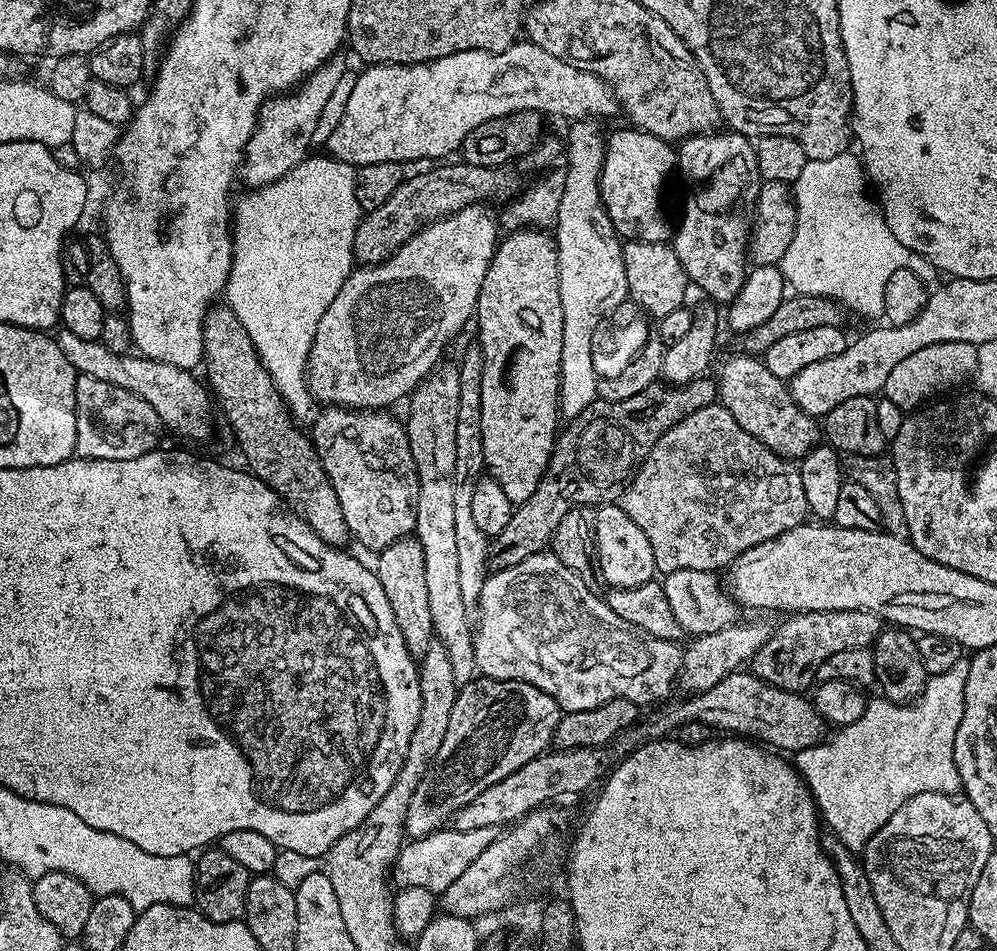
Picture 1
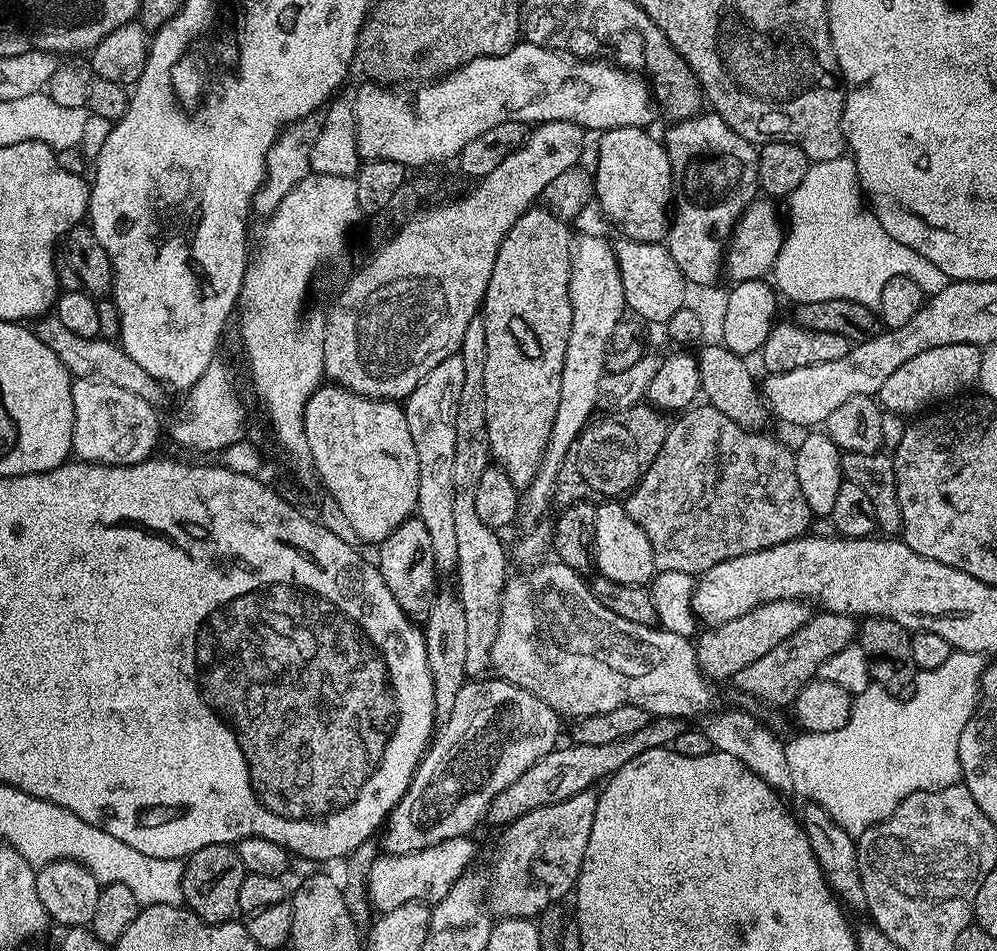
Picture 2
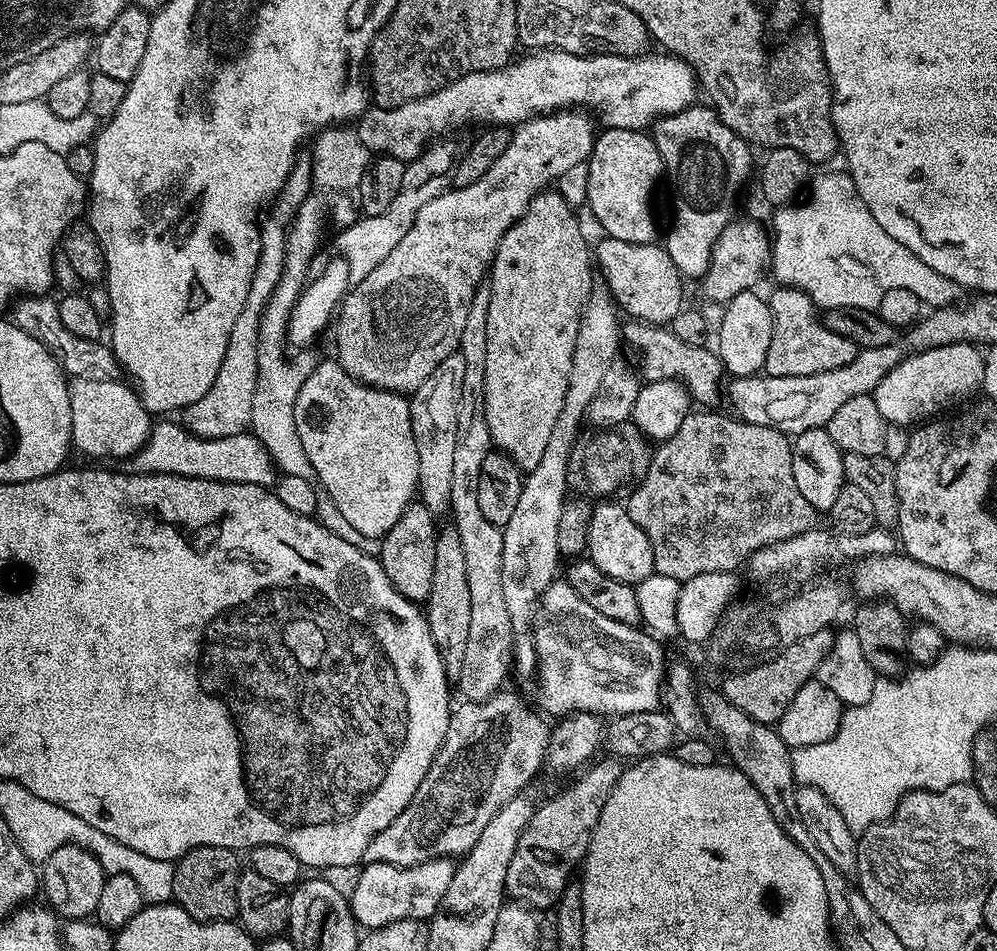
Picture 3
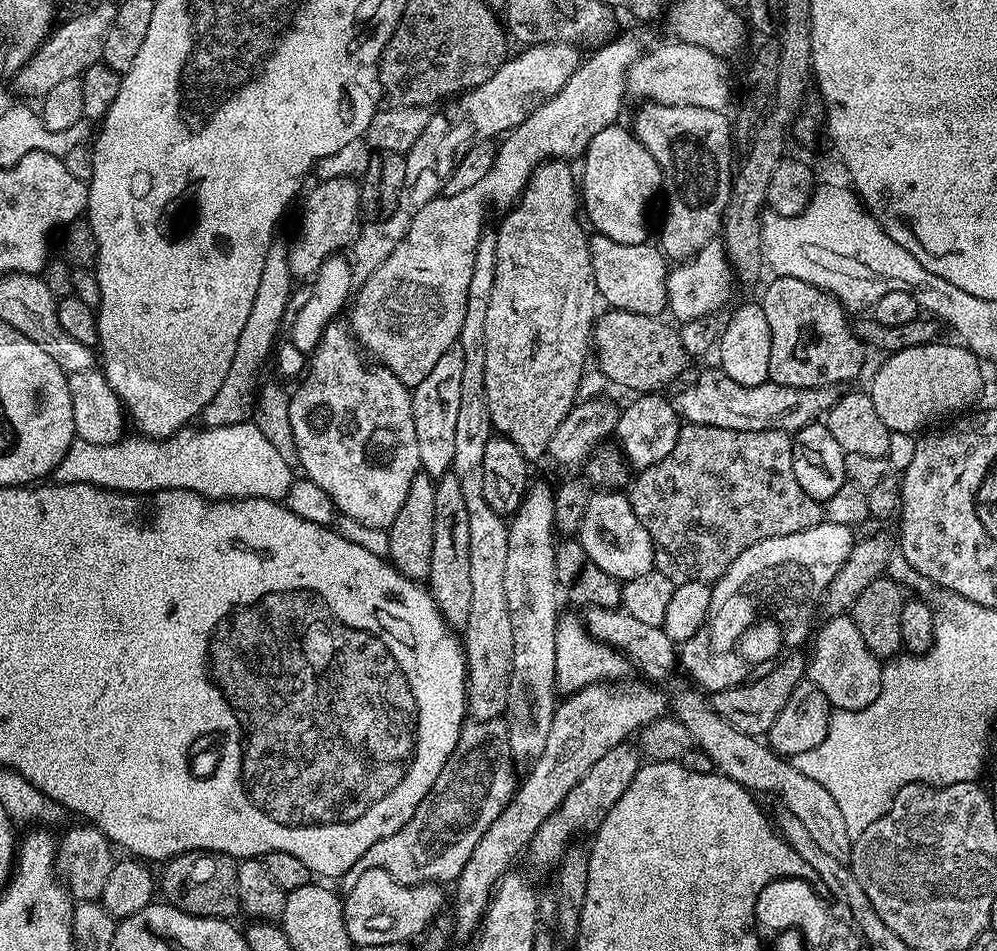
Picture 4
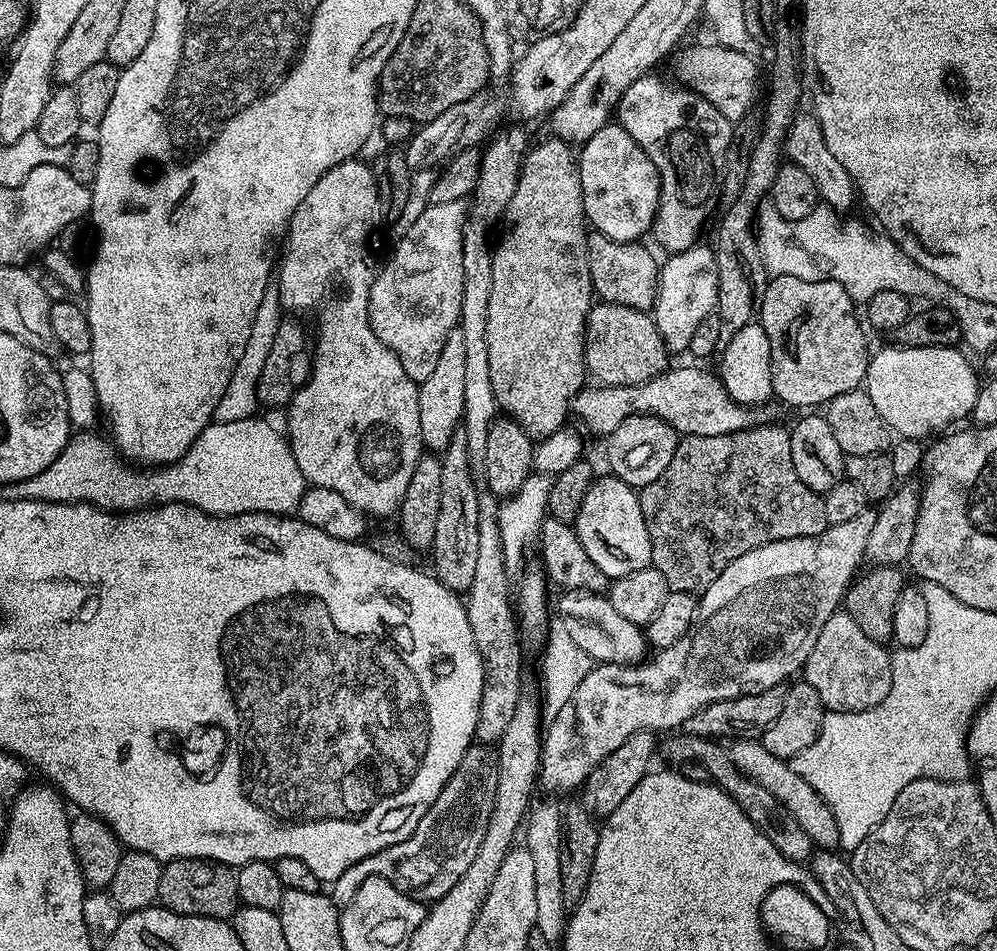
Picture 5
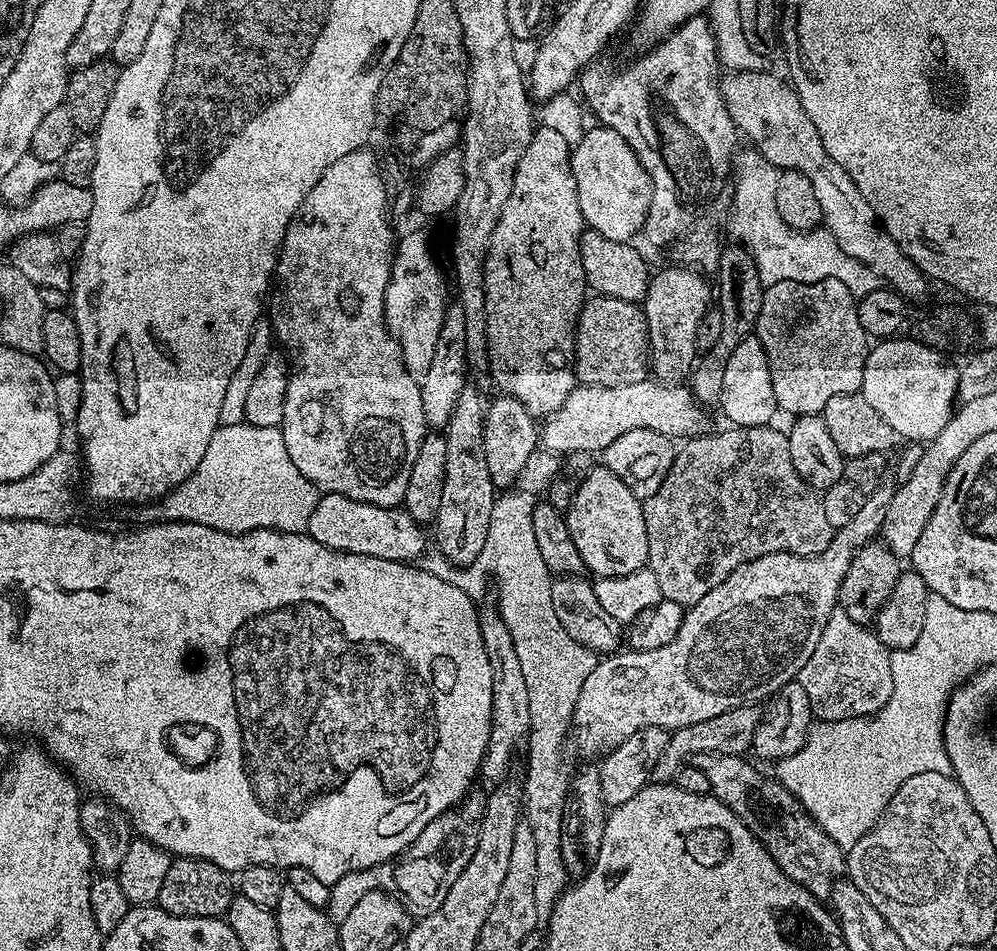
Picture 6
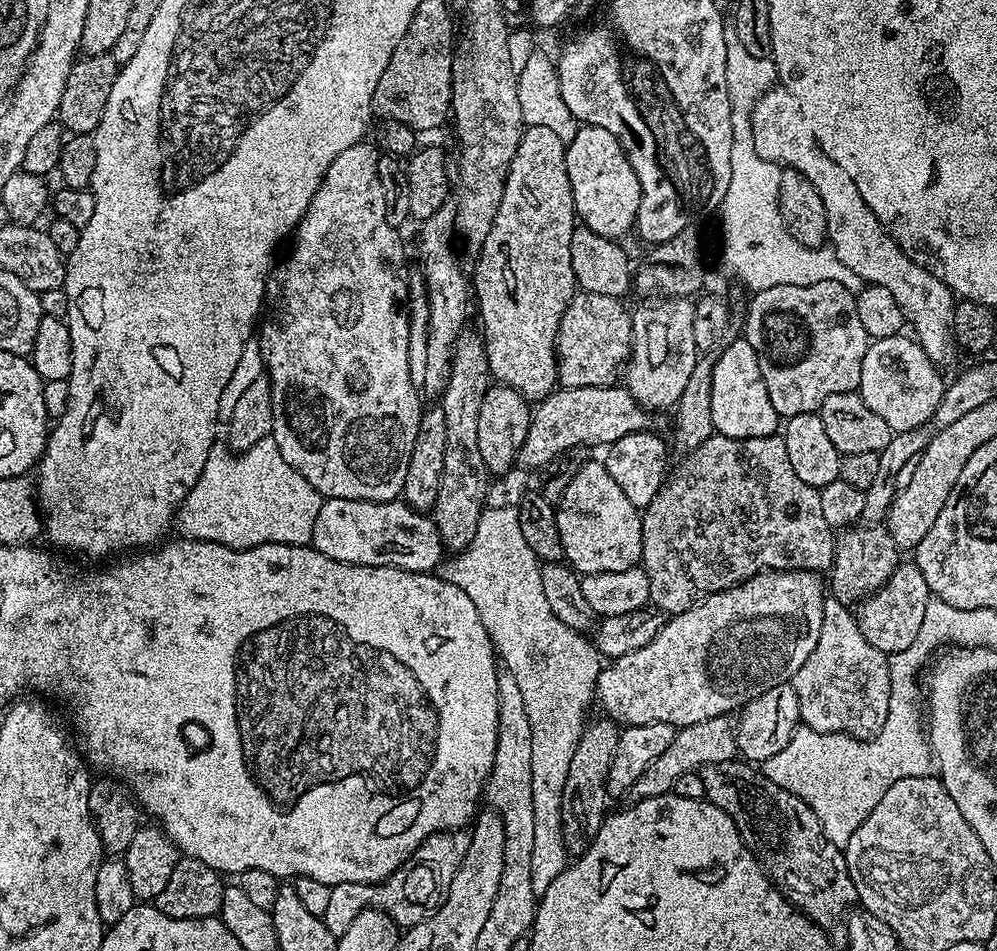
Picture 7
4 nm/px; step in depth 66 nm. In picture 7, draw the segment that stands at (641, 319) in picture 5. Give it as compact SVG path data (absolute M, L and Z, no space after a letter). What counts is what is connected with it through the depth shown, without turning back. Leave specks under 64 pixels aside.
M577 291L562 314L562 322L556 335L556 375L565 388L611 385L616 371L627 365L632 354L632 312L624 309L623 299L606 294L590 294Z

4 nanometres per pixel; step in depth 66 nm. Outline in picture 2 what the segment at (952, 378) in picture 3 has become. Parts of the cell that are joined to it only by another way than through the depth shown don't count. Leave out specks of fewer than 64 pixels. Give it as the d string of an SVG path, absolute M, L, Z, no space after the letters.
M951 344L926 350L926 354L910 358L906 366L898 366L898 370L894 370L890 378L886 378L886 383L878 393L879 403L889 412L909 414L908 412L919 413L927 409L927 404L932 399L947 401L949 398L959 397L963 388L975 385L979 381L981 355L981 349L975 344Z

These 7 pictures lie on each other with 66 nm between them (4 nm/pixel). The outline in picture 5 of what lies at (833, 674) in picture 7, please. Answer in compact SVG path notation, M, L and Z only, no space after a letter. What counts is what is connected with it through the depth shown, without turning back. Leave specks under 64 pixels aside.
M843 610L836 611L822 626L810 658L806 658L802 669L803 683L818 690L825 709L830 712L861 712L878 706L890 694L892 657L881 641L866 638L862 626Z

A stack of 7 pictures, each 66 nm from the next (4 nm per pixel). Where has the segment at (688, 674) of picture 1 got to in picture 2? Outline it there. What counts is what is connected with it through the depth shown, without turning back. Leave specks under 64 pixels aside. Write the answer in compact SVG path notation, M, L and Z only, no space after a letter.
M775 600L758 606L730 622L709 627L704 630L708 632L701 631L694 640L698 666L709 681L731 681L732 676L738 674L738 670L750 666L750 662L762 658L766 650L774 650L778 642L790 638L790 634L794 634L794 630L801 628L809 617L809 609L801 601Z

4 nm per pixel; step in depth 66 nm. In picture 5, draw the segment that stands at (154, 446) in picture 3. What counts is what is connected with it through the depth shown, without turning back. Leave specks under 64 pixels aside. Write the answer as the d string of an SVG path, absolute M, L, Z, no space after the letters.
M253 418L251 420L243 420L242 422L215 422L206 425L202 430L202 434L198 434L198 438L190 446L190 450L174 464L165 464L163 466L153 467L151 470L137 470L135 467L129 466L118 455L117 449L111 443L106 444L100 437L95 436L97 433L92 430L80 430L69 439L68 444L62 450L62 454L58 458L54 458L54 462L50 462L50 466L46 470L42 470L42 474L34 474L34 478L29 480L20 480L16 484L7 485L6 492L9 497L18 500L49 500L51 504L79 504L87 502L96 505L97 508L119 512L135 512L137 508L150 508L162 504L189 504L198 510L202 510L211 516L241 516L247 512L265 512L271 516L287 516L295 513L306 491L306 481L302 470L298 470L298 462L292 453L291 443L281 433L270 430L267 419Z

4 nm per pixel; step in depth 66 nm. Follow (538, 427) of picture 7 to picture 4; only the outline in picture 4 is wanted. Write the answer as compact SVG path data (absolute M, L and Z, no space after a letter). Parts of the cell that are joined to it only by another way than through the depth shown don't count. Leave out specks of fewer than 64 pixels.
M712 366L693 378L677 396L674 396L676 411L689 424L705 424L718 426L722 430L770 430L776 428L780 432L794 434L802 426L819 421L828 409L836 403L838 396L832 388L791 388L781 384L759 384L758 386L742 386L734 382L719 366Z

